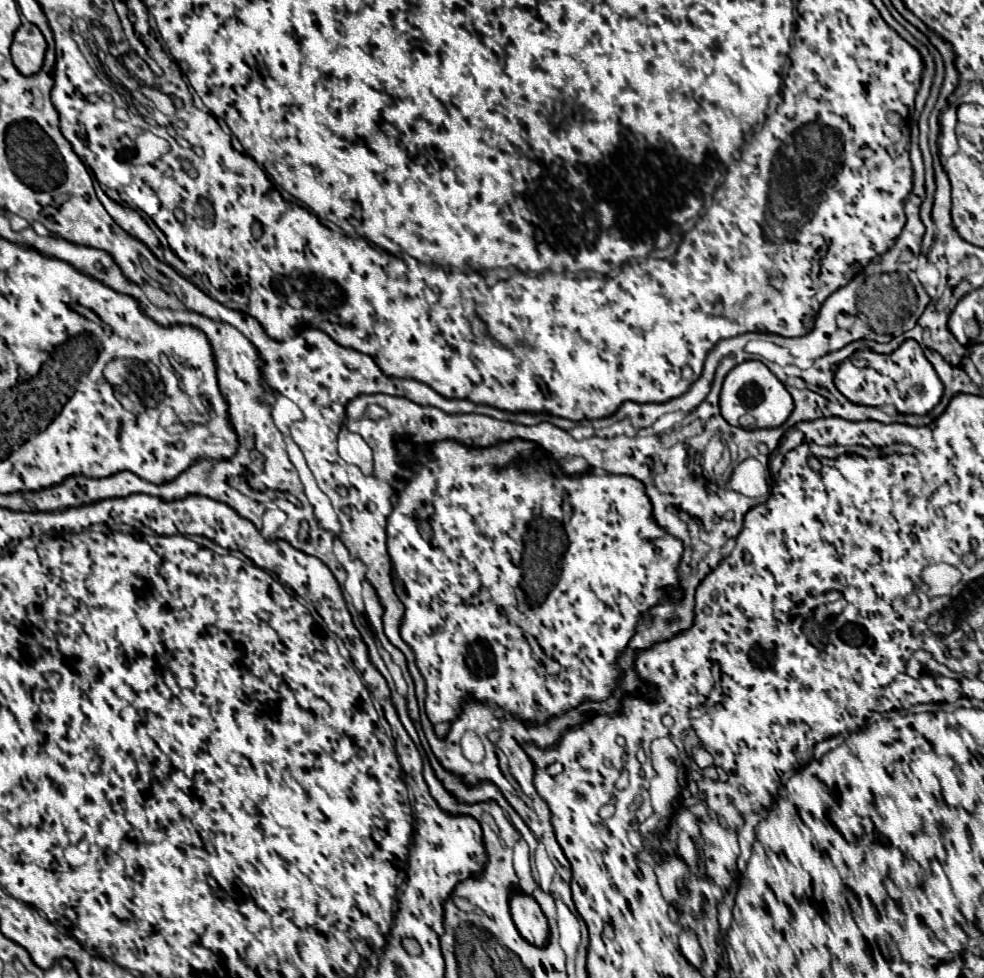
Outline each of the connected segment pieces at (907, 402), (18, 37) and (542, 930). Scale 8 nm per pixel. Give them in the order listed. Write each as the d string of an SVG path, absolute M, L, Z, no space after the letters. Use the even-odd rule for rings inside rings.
M905 340L893 354L875 354L869 350L855 352L851 358L839 364L835 372L835 386L853 404L879 408L895 406L899 414L915 416L929 414L943 396L943 384L935 374L935 368L915 340Z
M23 22L17 28L17 32L13 36L13 44L11 44L13 64L25 76L35 74L43 66L45 48L47 48L47 42L45 42L41 30L31 22Z
M529 894L511 896L511 916L519 934L533 946L545 948L549 944L549 926L547 918L541 912L539 904Z

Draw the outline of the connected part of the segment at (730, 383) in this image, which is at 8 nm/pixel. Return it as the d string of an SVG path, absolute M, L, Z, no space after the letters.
M747 360L743 364L737 364L727 374L727 378L723 382L719 404L721 404L721 416L731 426L739 426L739 418L743 414L751 414L755 418L755 428L777 428L789 418L789 414L793 410L793 398L787 392L787 388L759 360Z

